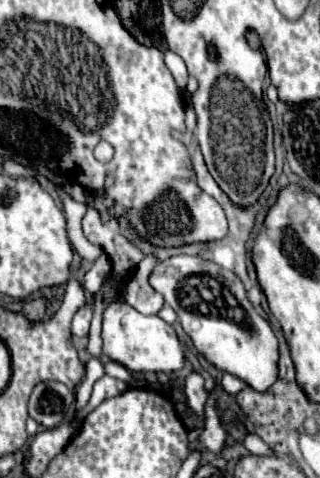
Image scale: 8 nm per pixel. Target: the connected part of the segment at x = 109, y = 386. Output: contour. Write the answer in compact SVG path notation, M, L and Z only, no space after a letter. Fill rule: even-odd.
M108 375L100 377L100 379L94 383L94 391L92 391L92 397L90 397L88 405L84 407L84 415L90 413L92 409L96 409L104 399L114 397L114 395L126 391L126 389L128 389L128 385L122 383L122 381L118 383L118 379L114 379L114 377L108 377ZM118 385L120 385L120 391L118 391Z

